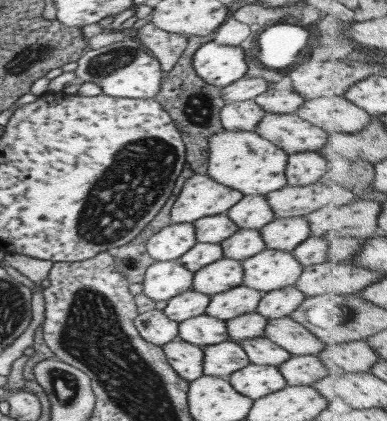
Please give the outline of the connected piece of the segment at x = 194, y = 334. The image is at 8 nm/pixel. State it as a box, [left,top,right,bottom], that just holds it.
[177,314,230,348]

